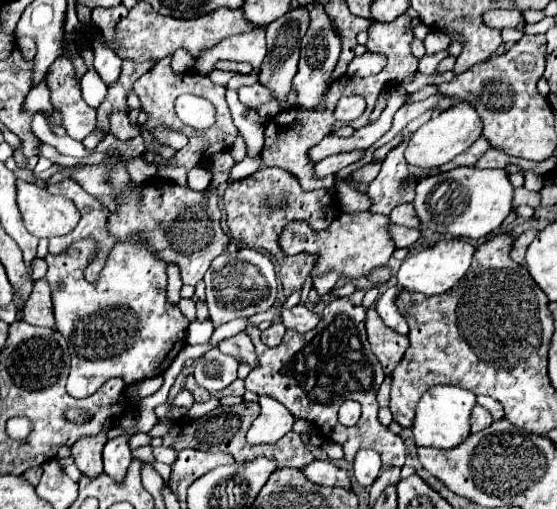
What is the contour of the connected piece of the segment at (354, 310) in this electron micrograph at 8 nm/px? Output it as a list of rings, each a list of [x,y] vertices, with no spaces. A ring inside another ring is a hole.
[[[355,290],[351,296],[347,298],[335,298],[323,312],[321,322],[317,324],[317,328],[313,328],[307,334],[295,334],[293,330],[287,332],[283,344],[279,346],[279,350],[273,350],[269,346],[263,346],[261,342],[261,330],[257,326],[247,326],[247,334],[251,336],[253,344],[255,344],[255,352],[257,352],[257,360],[259,364],[249,372],[249,376],[245,378],[245,388],[255,392],[255,394],[269,394],[275,400],[279,400],[295,418],[305,418],[311,424],[315,424],[323,438],[333,440],[337,444],[343,446],[345,452],[345,460],[349,464],[355,462],[355,454],[361,448],[369,448],[375,450],[381,456],[383,466],[403,466],[405,464],[405,444],[401,440],[401,436],[389,432],[387,426],[383,426],[377,418],[377,410],[379,404],[375,400],[375,394],[385,378],[379,360],[375,358],[375,354],[371,352],[369,340],[367,340],[367,332],[365,332],[365,308],[363,308],[363,290]],[[345,396],[349,400],[357,400],[363,406],[363,414],[361,420],[355,426],[341,426],[341,422],[337,420],[337,410],[339,406],[345,402]]]

